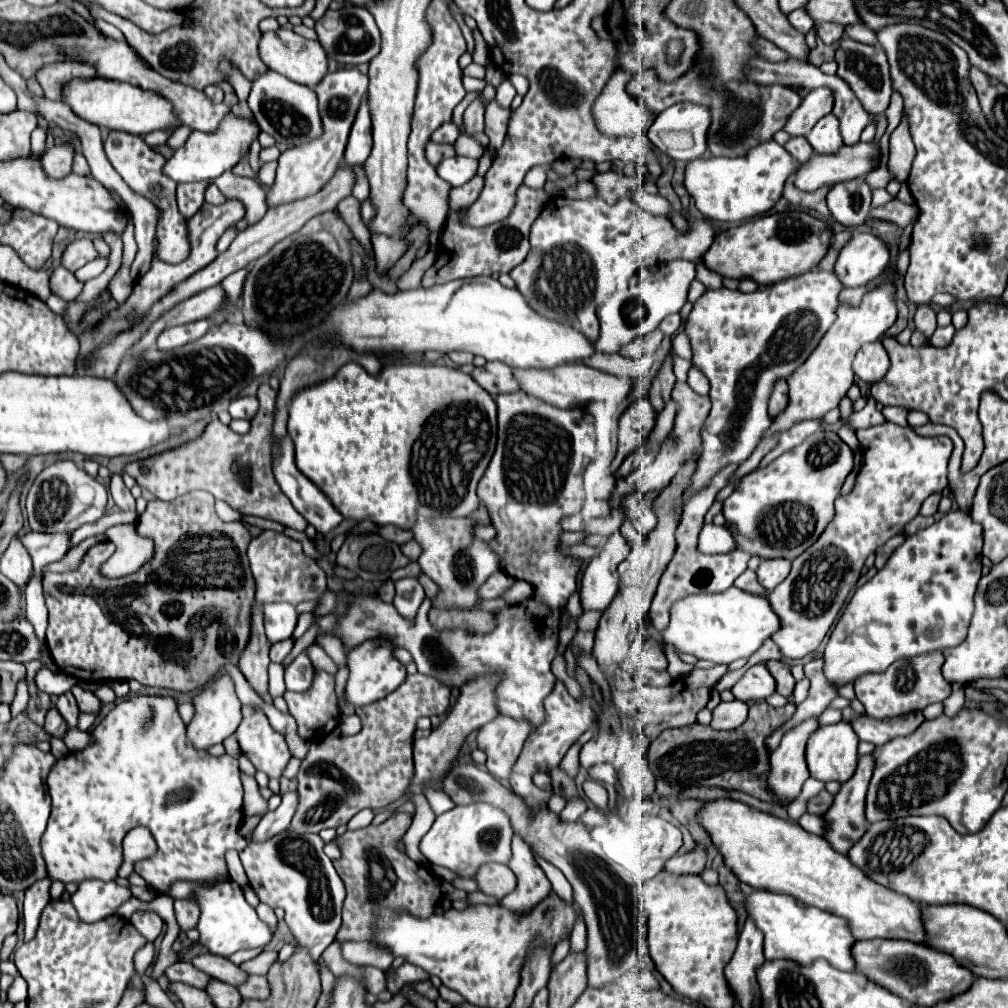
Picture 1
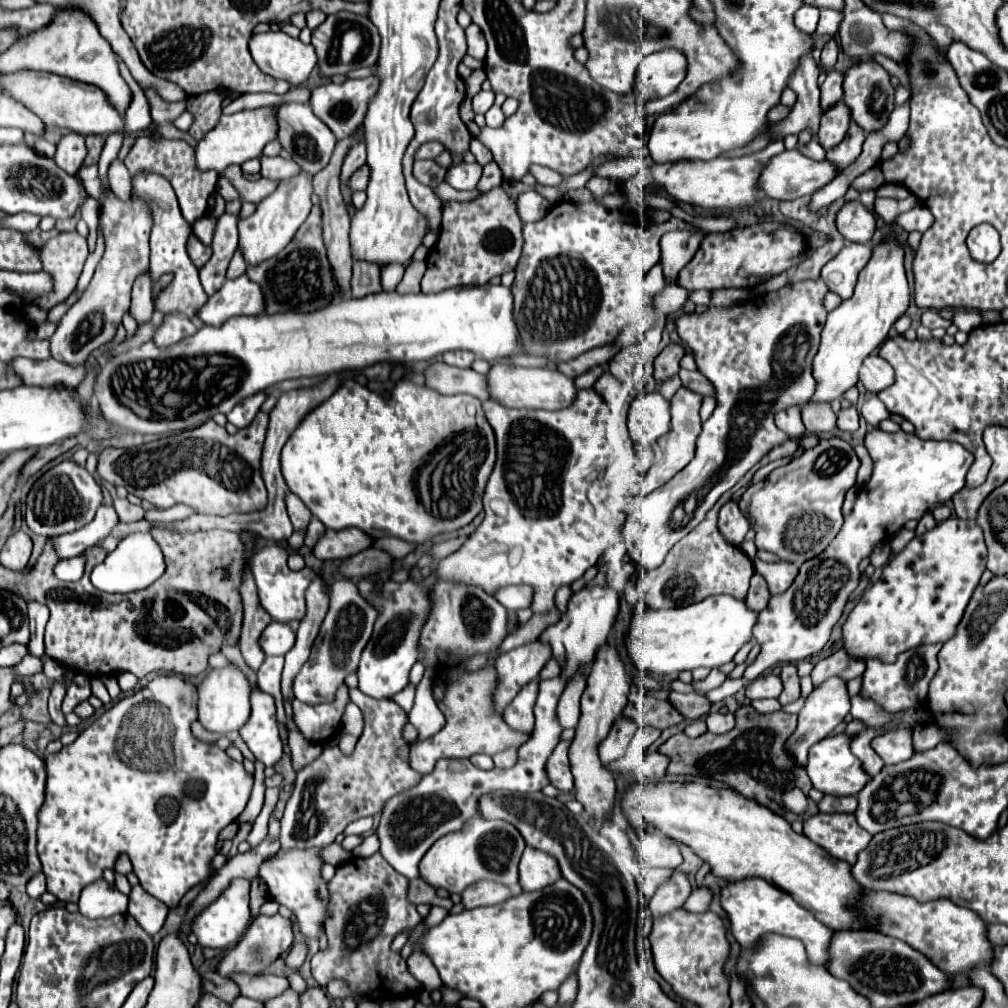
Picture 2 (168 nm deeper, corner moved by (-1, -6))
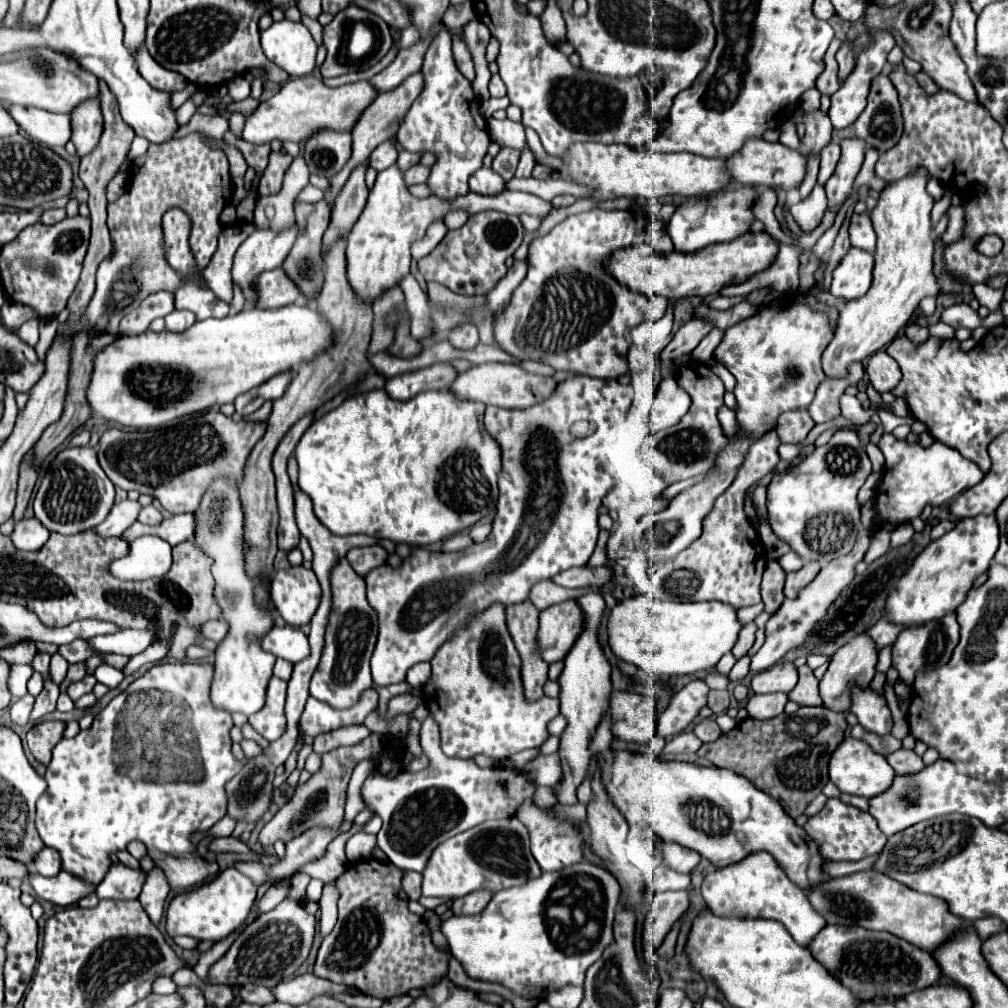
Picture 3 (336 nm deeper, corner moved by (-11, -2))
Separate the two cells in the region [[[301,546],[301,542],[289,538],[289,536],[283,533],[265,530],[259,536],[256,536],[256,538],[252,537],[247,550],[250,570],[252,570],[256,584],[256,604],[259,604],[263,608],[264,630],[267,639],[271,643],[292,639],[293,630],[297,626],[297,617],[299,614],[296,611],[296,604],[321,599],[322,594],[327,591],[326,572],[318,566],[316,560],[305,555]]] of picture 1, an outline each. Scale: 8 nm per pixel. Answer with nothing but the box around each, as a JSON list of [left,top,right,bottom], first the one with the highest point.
[[247,530,327,607],[262,602,299,643]]

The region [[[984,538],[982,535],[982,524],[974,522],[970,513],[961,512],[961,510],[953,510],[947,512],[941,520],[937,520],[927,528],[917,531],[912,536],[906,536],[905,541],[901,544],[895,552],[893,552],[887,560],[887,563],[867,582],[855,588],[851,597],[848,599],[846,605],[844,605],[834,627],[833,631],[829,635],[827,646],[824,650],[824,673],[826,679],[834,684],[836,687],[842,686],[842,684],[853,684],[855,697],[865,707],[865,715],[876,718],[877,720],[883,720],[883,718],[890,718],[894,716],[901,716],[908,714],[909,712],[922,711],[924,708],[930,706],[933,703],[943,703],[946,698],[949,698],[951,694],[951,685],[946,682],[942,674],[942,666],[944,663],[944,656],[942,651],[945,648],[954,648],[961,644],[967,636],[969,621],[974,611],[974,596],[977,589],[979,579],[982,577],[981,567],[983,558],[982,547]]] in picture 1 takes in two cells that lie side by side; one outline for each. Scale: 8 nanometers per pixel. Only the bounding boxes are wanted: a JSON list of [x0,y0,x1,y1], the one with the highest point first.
[[821,510,983,687],[853,651,952,720]]

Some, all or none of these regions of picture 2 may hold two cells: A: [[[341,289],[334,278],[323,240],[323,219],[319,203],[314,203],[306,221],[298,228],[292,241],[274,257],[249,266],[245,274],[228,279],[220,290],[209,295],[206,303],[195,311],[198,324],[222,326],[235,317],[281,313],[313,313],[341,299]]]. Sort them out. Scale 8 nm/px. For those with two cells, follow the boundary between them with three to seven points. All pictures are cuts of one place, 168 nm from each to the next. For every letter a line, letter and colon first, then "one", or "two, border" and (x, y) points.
A: two, border (244, 274), (261, 291), (263, 312)

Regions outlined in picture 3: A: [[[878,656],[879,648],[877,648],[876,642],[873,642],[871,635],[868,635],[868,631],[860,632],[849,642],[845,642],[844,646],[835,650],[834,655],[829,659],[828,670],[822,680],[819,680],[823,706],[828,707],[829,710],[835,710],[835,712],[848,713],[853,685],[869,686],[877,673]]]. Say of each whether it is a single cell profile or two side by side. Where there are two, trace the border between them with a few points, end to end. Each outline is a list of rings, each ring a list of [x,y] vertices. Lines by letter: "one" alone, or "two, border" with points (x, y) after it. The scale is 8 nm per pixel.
A: one

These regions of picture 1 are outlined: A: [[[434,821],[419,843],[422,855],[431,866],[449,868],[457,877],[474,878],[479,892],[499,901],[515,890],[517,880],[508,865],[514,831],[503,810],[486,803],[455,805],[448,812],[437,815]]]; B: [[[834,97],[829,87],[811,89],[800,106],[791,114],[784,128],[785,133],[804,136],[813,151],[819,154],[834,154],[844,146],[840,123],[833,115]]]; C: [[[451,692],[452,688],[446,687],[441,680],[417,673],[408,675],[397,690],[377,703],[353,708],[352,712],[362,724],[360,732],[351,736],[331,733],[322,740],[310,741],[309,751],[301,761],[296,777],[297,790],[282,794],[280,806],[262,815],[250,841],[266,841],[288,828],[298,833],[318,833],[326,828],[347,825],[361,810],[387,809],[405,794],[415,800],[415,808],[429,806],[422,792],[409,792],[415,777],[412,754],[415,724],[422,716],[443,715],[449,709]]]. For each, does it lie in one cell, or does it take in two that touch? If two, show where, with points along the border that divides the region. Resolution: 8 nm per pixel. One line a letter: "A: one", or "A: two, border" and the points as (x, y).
A: two, border (507, 865), (495, 862), (485, 863), (476, 872), (474, 877)
B: two, border (831, 113), (829, 112), (824, 115), (810, 129), (806, 136)
C: two, border (296, 790), (296, 808), (289, 822), (289, 827)

